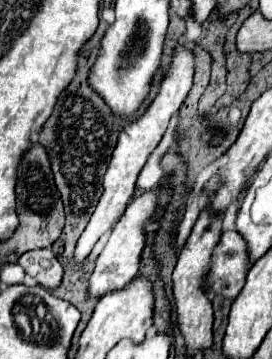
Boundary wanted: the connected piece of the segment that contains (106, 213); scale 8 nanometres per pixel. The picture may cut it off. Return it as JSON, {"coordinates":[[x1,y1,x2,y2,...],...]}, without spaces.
{"coordinates":[[180,48,176,50,176,56,174,56,174,62,170,66,170,70,166,72,164,76,164,82,160,86,160,92,158,96,152,100,152,104,148,106,148,110,142,114,142,118,138,118,136,122,130,122,124,126,124,130,120,132,118,136,118,144,112,152,112,158,110,158,110,164,108,164,108,170,104,174,104,192,102,192,102,198,88,222,88,226,84,228,82,236,78,238,76,242,76,250,74,250,74,262,76,264,82,264,88,254,92,252,92,248,96,246,96,242,102,238,102,236,108,236,116,224,116,220,124,214,132,194,134,194,134,188,136,188,136,178,140,174,140,170,144,168,148,156,152,154,152,150,158,146,160,138,164,136,166,128,168,128,168,122,170,118,178,112,178,108,182,106,182,102,186,100,190,88,192,88,192,76,194,76,194,56]]}

